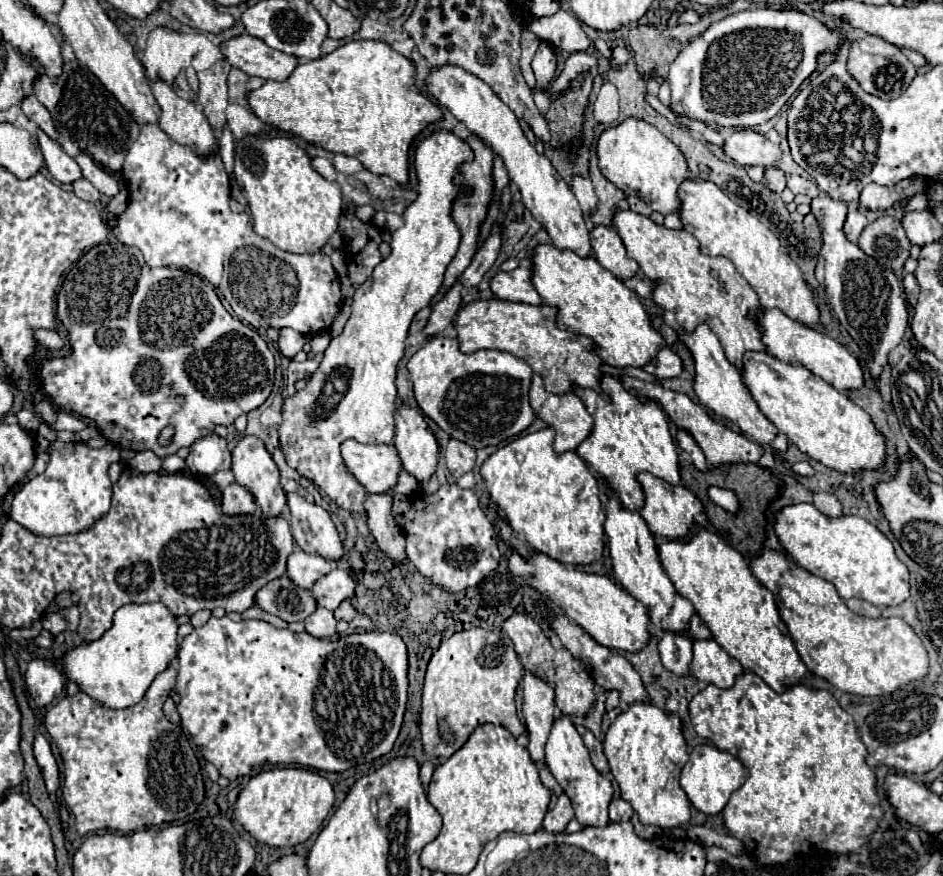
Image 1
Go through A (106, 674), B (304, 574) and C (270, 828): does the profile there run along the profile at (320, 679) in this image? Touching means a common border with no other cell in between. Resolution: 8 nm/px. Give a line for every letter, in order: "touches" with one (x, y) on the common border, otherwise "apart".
A: touches (177, 652)
B: apart
C: touches (281, 767)

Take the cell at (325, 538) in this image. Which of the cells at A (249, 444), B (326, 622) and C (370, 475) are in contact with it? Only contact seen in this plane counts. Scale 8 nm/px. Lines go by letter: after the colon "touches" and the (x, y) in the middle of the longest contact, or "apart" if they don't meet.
A: touches (286, 502)
B: apart
C: apart

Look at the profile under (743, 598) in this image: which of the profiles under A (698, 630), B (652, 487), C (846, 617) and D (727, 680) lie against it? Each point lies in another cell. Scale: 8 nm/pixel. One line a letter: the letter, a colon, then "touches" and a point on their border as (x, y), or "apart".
A: touches (705, 624)
B: touches (678, 539)
C: touches (780, 617)
D: touches (729, 654)

